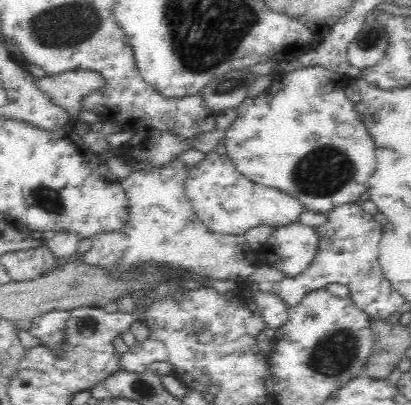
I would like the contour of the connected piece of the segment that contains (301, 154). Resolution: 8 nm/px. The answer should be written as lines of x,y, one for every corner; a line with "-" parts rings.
306,66
284,75
284,83
276,93
265,91
254,98
245,98
237,106
237,119
224,136
226,154
235,167
252,182
293,196
304,211
327,214
341,204
358,202
374,172
376,158
370,135
362,127
361,114
345,94
349,78
346,73
322,66

